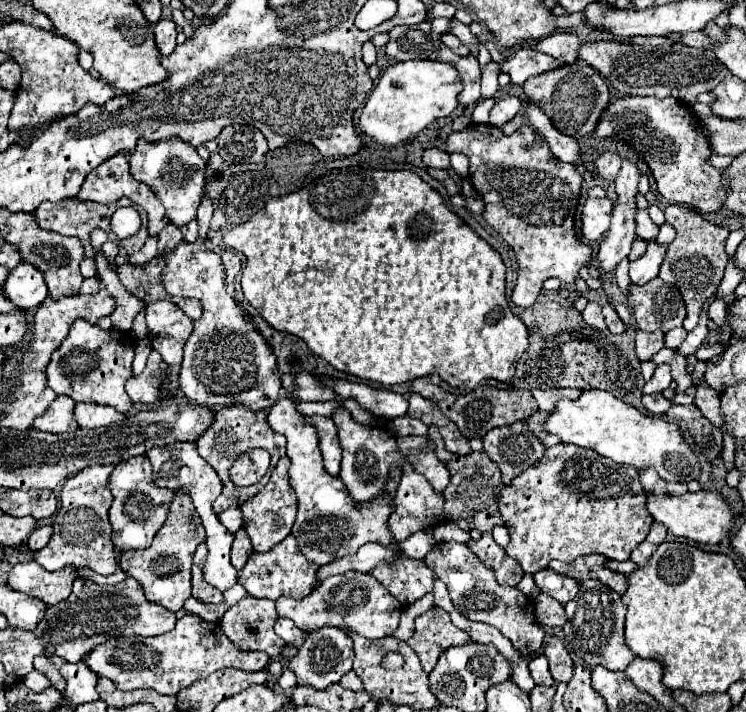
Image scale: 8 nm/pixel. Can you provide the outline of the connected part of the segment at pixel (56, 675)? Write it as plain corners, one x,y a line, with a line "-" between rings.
38,656
38,658
34,660
34,668
40,670
40,672
44,672
44,676
48,676
50,684
52,684
56,690
64,690
66,682
64,682
64,678
60,676
60,666
62,666
64,662
66,662
66,660
58,658
58,656

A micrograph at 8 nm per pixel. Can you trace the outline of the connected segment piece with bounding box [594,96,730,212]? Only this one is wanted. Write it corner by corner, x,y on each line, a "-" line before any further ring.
624,96
614,102
602,112
596,130
594,130
596,140
604,138
618,138
622,140
640,160
648,164
652,170
652,176
656,180
658,192
670,202
670,204
690,204
696,212
718,212
724,206
726,192
728,192
728,182
730,176
724,174
724,170
718,170
710,164
710,156
714,154
710,140
704,136
704,130
700,126
700,118
694,114
694,110
676,100
676,98
652,98
652,96

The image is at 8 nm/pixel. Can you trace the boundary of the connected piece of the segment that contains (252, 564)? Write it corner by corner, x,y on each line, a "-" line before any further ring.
290,534
280,544
276,544
270,552
264,552
264,554
252,552
246,566
242,570
238,570
238,582
248,590
248,594
252,594
256,598
278,600
282,596
288,596
288,598
300,600
316,588
318,568
320,568
318,564
306,560
306,556
298,548
296,538

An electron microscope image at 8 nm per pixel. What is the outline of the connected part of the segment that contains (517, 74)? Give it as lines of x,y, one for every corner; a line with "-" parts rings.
520,48
520,50
512,50
508,62
500,64
500,70
506,72
512,78
512,84
524,84
528,78
544,74
548,70
556,70
562,68
564,62
556,60
548,54
542,54
534,48

